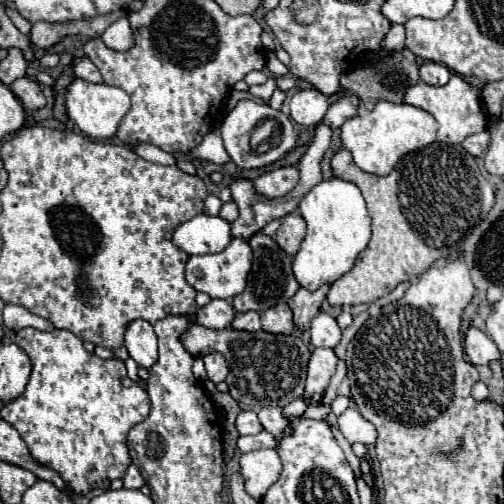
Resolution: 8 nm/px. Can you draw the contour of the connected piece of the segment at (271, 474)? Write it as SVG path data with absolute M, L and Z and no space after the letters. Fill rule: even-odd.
M260 448L260 450L243 453L239 464L246 491L254 500L260 502L264 492L278 480L282 470L276 450Z

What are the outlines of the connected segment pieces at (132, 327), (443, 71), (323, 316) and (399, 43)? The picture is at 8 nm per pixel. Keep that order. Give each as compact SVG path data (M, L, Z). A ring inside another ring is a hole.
M132 320L128 324L124 332L124 346L130 358L142 368L150 368L158 358L156 334L146 320Z
M424 62L420 66L420 80L424 80L426 84L432 86L444 86L450 80L452 72L444 66L444 64L436 64L436 62Z
M320 312L310 326L310 334L312 334L312 344L314 346L322 346L322 348L334 348L340 338L342 338L342 330L336 324L336 320L332 316L328 316L326 312Z
M394 24L384 38L384 50L402 50L404 48L404 26Z

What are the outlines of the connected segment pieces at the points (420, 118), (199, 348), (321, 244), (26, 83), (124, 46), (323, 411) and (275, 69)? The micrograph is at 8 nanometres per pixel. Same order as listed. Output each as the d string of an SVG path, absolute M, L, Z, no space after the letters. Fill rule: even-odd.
M380 102L374 106L374 110L362 112L360 116L346 120L340 128L340 140L342 146L352 152L354 164L360 170L376 176L386 176L404 154L432 144L436 140L436 132L438 124L434 116L424 112L422 108L410 104Z
M192 322L188 332L180 336L180 342L192 356L206 356L208 352L220 352L228 366L232 368L232 384L230 396L240 404L242 410L258 410L262 406L286 406L294 398L302 396L304 380L306 380L306 364L310 360L310 350L306 344L290 334L270 334L270 332L244 332L232 326L214 330L204 328L202 324Z
M332 178L314 186L300 202L300 214L306 220L306 236L294 256L292 268L300 288L314 292L324 284L334 284L338 278L348 274L358 254L368 246L370 240L370 216L360 190L346 180Z
M20 78L16 80L12 86L10 86L12 94L20 100L22 108L26 112L36 112L40 108L46 106L46 98L42 94L42 88L36 80L30 80L30 78Z
M122 16L111 24L101 36L105 45L112 50L128 50L134 44L134 36L128 24L128 18Z
M320 404L320 406L308 406L302 416L310 416L314 420L324 420L328 414L330 414L330 406Z
M268 52L268 56L266 56L266 66L268 66L268 70L270 70L274 76L286 76L286 74L288 74L288 68L276 58L274 52Z

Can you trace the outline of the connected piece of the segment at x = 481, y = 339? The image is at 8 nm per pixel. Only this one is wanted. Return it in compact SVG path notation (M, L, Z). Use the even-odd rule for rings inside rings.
M470 328L464 334L464 350L473 365L487 364L492 358L500 358L500 350L496 344L478 328Z

